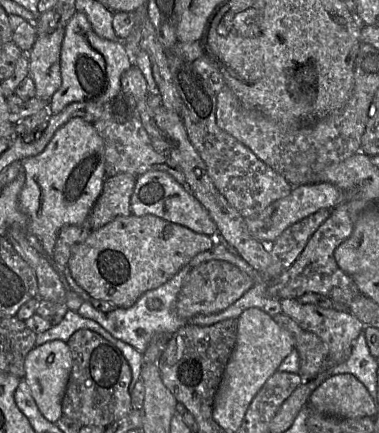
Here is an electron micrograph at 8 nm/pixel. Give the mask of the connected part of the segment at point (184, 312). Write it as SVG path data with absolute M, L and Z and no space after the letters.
M218 260L204 262L185 278L177 298L176 312L183 319L219 313L239 300L253 285L253 278L235 265Z

